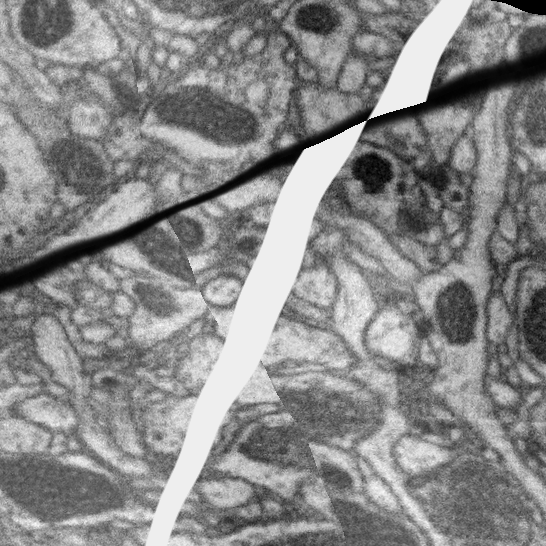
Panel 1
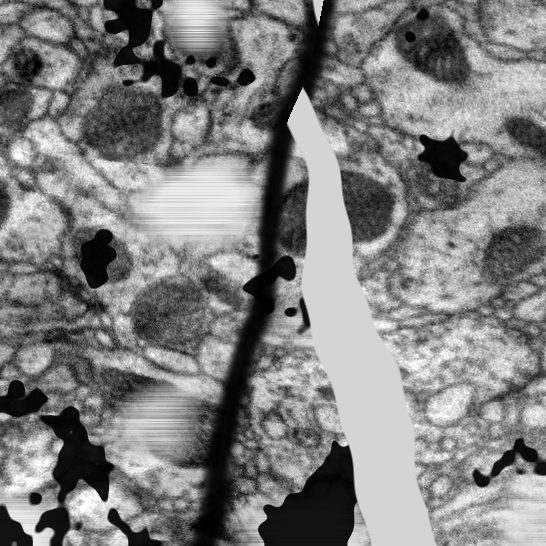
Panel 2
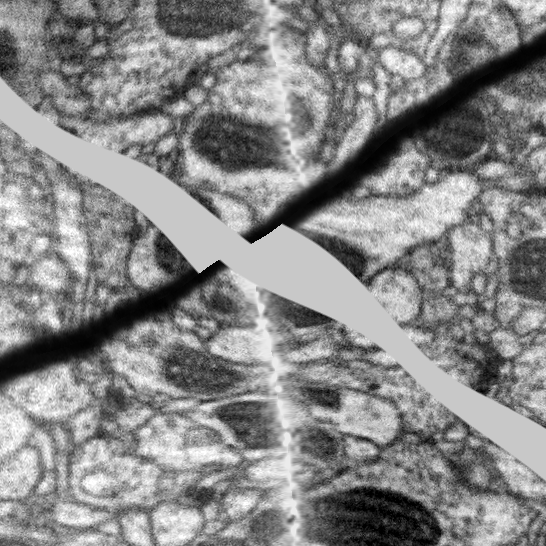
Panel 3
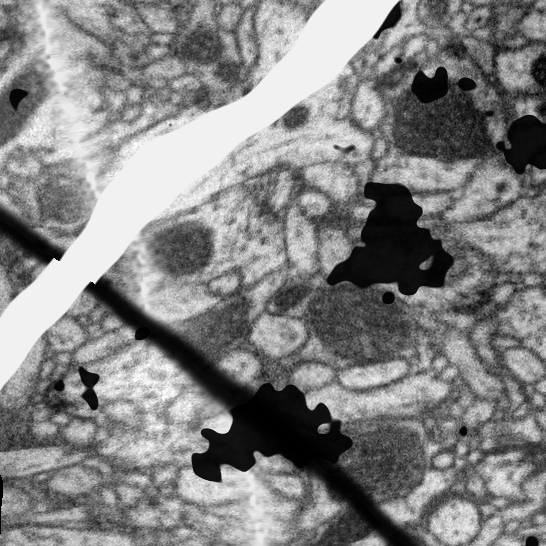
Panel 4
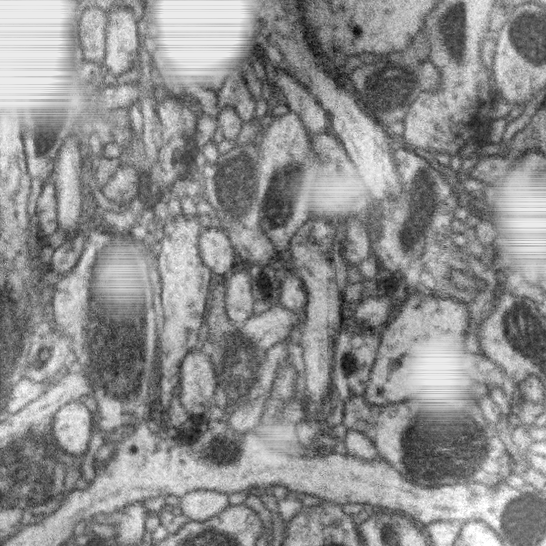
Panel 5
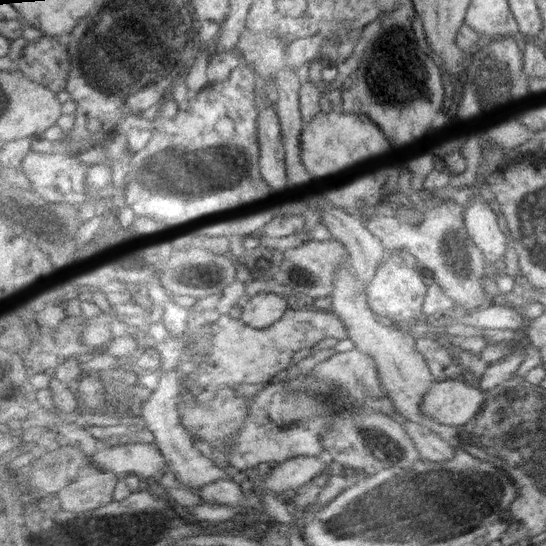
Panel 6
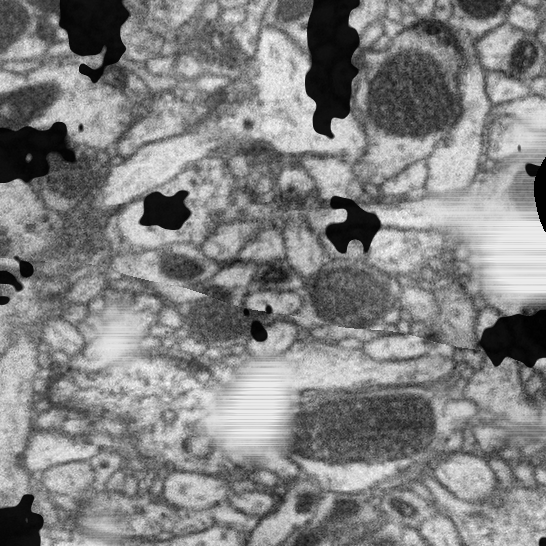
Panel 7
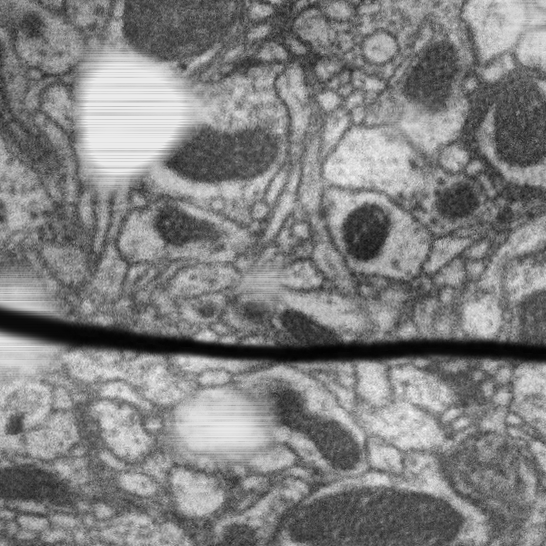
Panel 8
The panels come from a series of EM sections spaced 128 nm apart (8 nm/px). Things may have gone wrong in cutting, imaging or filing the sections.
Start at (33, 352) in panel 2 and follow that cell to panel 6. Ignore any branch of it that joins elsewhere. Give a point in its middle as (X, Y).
(482, 221)

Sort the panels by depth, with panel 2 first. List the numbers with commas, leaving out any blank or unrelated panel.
2, 4, 7, 5, 1, 6, 8, 3

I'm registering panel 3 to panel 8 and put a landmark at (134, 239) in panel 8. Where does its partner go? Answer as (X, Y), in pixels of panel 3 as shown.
(141, 273)

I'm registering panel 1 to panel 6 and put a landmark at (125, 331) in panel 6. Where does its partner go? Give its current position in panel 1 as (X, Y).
(101, 293)

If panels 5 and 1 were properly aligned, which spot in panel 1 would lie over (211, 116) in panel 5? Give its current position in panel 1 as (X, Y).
(100, 320)

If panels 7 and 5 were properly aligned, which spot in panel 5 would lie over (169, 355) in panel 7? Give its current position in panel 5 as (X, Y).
(203, 144)

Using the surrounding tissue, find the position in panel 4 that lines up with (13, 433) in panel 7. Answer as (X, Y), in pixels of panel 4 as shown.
(13, 436)

